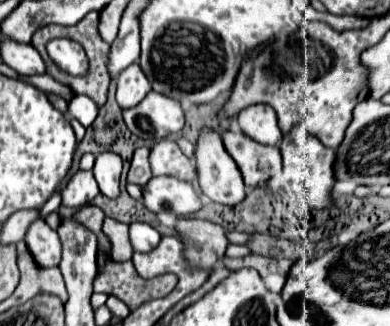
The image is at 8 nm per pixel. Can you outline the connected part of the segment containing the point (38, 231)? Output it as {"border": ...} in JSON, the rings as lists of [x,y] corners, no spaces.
{"border":[[[41,219],[33,221],[27,235],[25,243],[41,267],[59,267],[61,263],[61,241],[59,235]]]}

